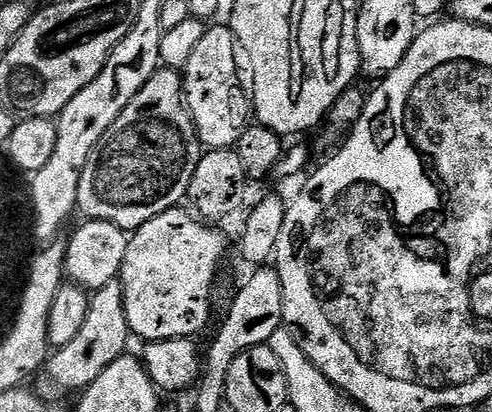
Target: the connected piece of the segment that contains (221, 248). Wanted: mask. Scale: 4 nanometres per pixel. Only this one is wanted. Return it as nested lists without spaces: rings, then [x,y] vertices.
[[[172,209],[145,221],[145,225],[135,228],[127,240],[121,272],[125,317],[131,326],[132,336],[140,335],[143,341],[189,339],[198,336],[198,331],[205,330],[211,319],[210,295],[215,287],[215,278],[219,275],[219,266],[227,255],[227,239],[211,228],[214,226],[196,218],[190,210],[183,210]]]

